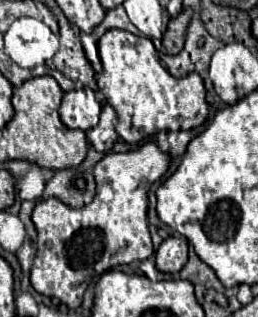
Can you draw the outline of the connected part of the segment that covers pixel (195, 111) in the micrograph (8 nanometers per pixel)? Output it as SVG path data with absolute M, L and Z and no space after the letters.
M113 28L99 38L97 48L103 62L103 72L99 74L97 84L107 104L117 112L117 134L125 142L137 144L161 130L191 130L207 120L209 106L201 76L193 72L185 78L171 76L161 66L157 50L147 36L135 36L127 30Z

